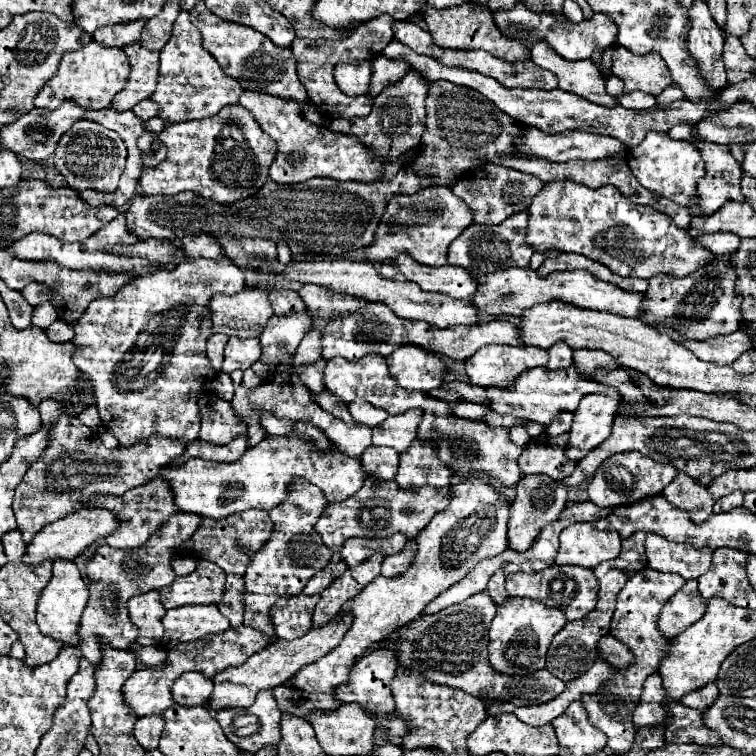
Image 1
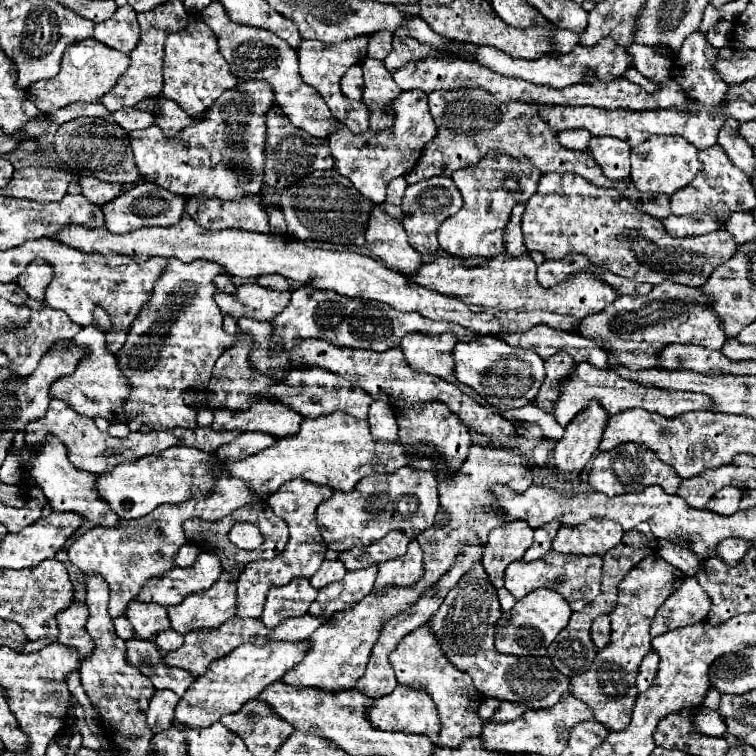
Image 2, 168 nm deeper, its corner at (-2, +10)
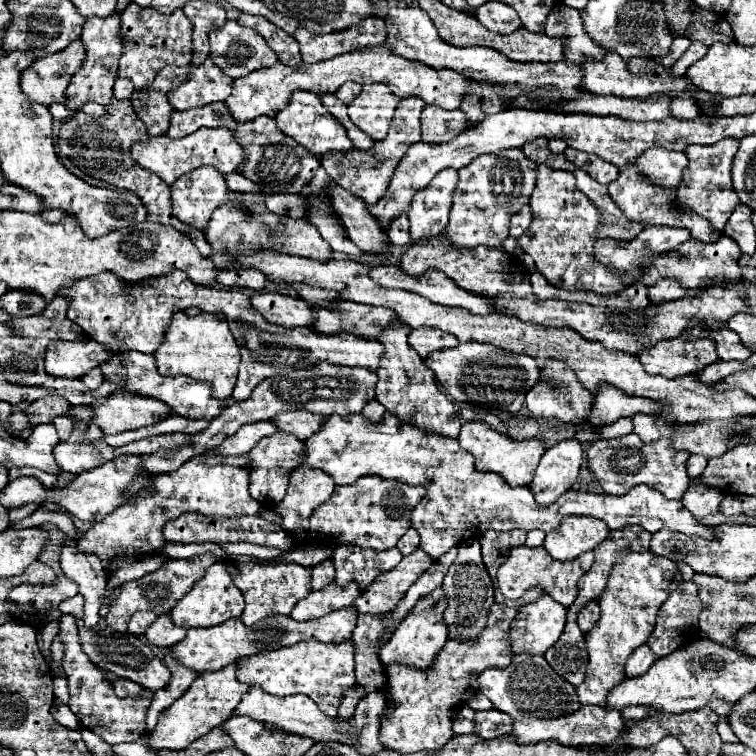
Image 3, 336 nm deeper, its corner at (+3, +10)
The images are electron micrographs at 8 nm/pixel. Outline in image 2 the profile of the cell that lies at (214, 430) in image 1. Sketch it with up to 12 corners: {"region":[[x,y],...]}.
{"region":[[285,404],[217,408],[215,432],[295,434],[303,416]]}

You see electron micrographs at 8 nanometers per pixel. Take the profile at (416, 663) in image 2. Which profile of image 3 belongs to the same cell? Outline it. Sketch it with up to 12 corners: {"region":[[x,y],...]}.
{"region":[[436,588],[406,614],[380,662],[432,666],[448,640],[446,594]]}

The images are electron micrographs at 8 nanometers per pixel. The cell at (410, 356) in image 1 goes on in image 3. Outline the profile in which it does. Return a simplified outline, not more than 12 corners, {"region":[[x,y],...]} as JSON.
{"region":[[431,327],[413,329],[408,342],[422,358],[460,344]]}

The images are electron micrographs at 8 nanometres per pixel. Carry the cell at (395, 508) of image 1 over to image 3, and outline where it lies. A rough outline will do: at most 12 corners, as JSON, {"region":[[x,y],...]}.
{"region":[[362,476],[310,516],[330,548],[388,550],[422,486]]}

